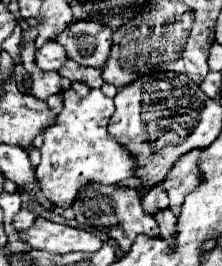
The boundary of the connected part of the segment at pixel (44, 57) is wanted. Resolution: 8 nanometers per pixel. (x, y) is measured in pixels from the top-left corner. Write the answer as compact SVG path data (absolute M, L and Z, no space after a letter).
M46 41L36 51L36 65L42 71L56 71L56 69L60 69L62 61L66 61L66 51L56 41Z

